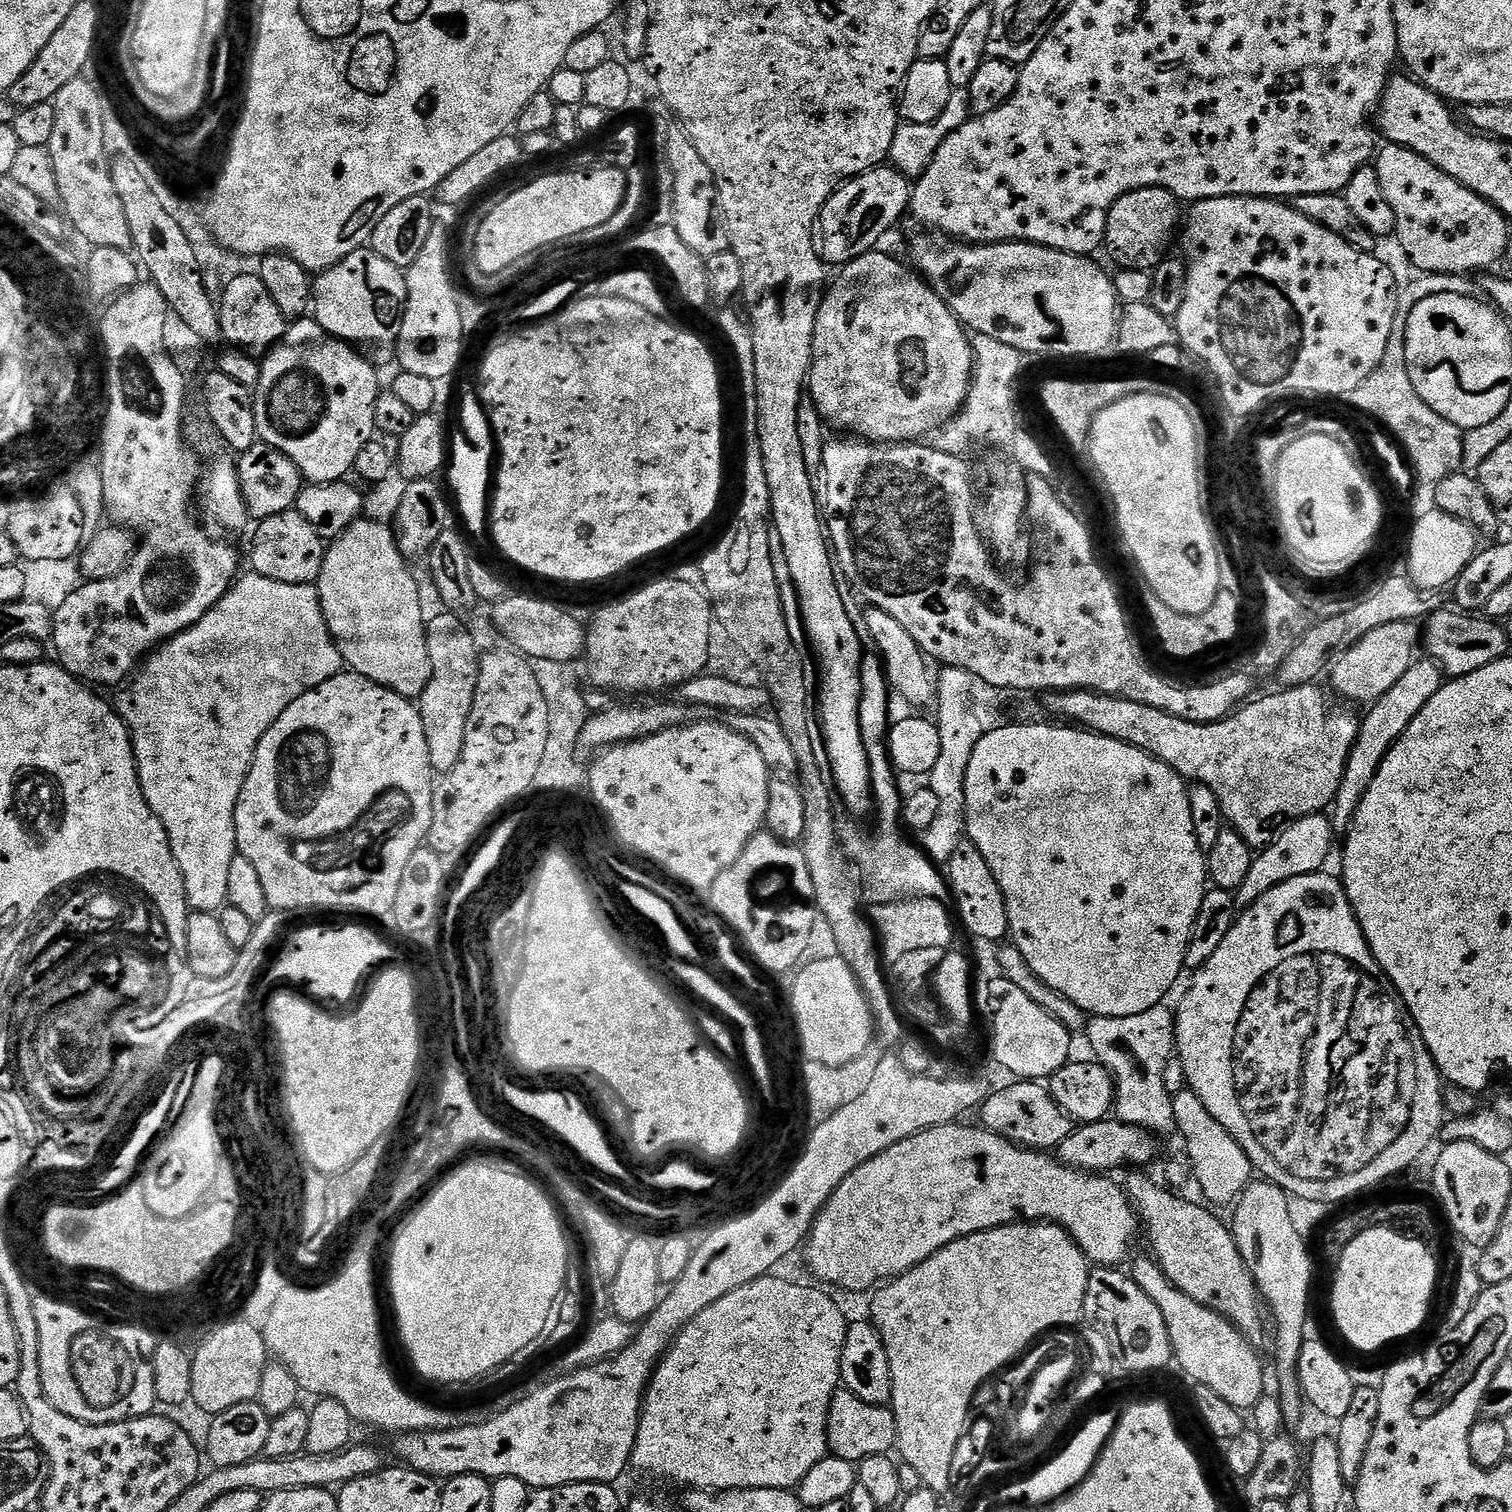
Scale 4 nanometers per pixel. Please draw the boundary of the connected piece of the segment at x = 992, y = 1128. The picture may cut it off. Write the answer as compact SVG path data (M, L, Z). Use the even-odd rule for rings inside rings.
M1035 1080L1012 1082L1009 1088L1000 1088L989 1095L978 1109L979 1123L989 1132L1006 1138L1011 1144L1033 1150L1056 1150L1073 1132L1074 1121L1054 1102L1052 1093Z

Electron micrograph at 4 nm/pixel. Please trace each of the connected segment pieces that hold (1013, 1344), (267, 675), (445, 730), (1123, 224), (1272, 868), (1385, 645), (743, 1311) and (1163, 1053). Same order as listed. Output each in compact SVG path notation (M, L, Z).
M1013 1222L1003 1224L1001 1228L991 1228L985 1232L975 1232L969 1236L950 1242L942 1250L935 1252L926 1262L914 1266L894 1280L887 1281L875 1289L876 1297L872 1300L872 1316L870 1323L876 1327L877 1334L886 1346L886 1358L890 1358L890 1378L892 1379L892 1403L890 1405L896 1419L896 1448L900 1452L899 1459L905 1464L914 1466L921 1485L937 1494L948 1494L948 1470L951 1463L952 1448L956 1448L956 1438L965 1437L964 1408L968 1408L968 1396L974 1396L974 1389L984 1382L984 1376L996 1368L996 1364L1004 1364L1032 1332L1040 1332L1049 1324L1063 1321L1078 1322L1084 1316L1084 1299L1086 1298L1086 1282L1090 1271L1090 1262L1084 1251L1076 1245L1074 1238L1064 1228L1047 1222Z
M241 575L229 588L228 593L194 626L190 626L186 631L179 632L172 639L159 645L139 665L138 671L131 677L127 687L123 689L125 692L121 694L120 704L118 703L120 717L124 719L124 724L132 735L132 749L136 755L136 769L144 797L150 810L154 810L154 814L162 822L162 826L170 838L172 853L178 862L186 886L189 909L213 914L219 913L220 909L225 907L228 899L226 885L227 878L230 876L230 862L234 862L234 858L238 854L234 810L238 802L238 794L246 782L246 774L252 765L258 742L262 742L262 734L266 734L266 730L270 730L270 726L274 726L274 722L278 722L278 718L286 710L286 706L290 706L290 702L302 698L302 694L322 686L322 682L334 678L342 671L340 652L332 641L332 635L326 626L326 618L322 614L319 591L311 584L287 584L286 582L274 582L265 576L247 575Z
M448 610L441 613L433 620L431 617L424 629L429 678L424 693L418 697L418 707L422 730L426 730L426 747L430 750L433 773L447 774L454 770L454 766L458 766L458 758L462 758L466 722L470 722L470 710L474 706L474 694L478 686L481 653L476 652L476 640L471 630L460 621L461 617Z
M1140 188L1127 192L1116 200L1108 212L1107 230L1104 231L1104 250L1119 269L1125 271L1152 270L1163 261L1162 250L1172 230L1177 229L1179 201L1164 188Z
M1315 814L1291 821L1280 829L1268 847L1259 849L1253 855L1252 865L1246 874L1246 882L1242 882L1242 886L1234 893L1237 905L1247 906L1254 903L1258 897L1266 894L1266 890L1290 878L1321 871L1332 852L1332 840L1334 841L1332 822L1327 815Z
M1415 623L1383 624L1370 630L1370 634L1353 644L1348 651L1339 653L1338 659L1331 665L1332 684L1345 696L1341 696L1345 701L1357 700L1358 703L1364 704L1363 706L1368 706L1372 701L1382 698L1382 694L1386 694L1386 690L1390 690L1390 686L1394 686L1394 682L1398 682L1398 678L1406 674L1417 656L1418 628Z
M769 1274L760 1276L754 1282L750 1282L746 1286L738 1286L731 1296L723 1296L714 1301L710 1306L706 1306L706 1310L702 1310L691 1322L676 1335L676 1339L672 1341L671 1348L664 1353L664 1357L657 1364L655 1372L652 1373L652 1380L648 1383L648 1390L644 1394L644 1406L640 1413L640 1425L638 1426L638 1438L636 1439L636 1448L632 1451L631 1467L641 1468L644 1472L653 1472L656 1476L665 1476L668 1480L673 1480L676 1484L685 1484L683 1487L688 1490L711 1490L714 1492L725 1492L726 1490L746 1490L747 1488L791 1488L795 1489L806 1476L818 1464L822 1462L822 1458L829 1455L828 1451L828 1411L830 1410L830 1402L841 1387L840 1379L840 1363L842 1362L842 1350L846 1346L846 1334L850 1323L849 1317L844 1317L844 1312L823 1292L825 1289L807 1288L804 1284L795 1284L792 1280L783 1280L777 1274Z
M1167 1003L1154 1006L1150 1010L1142 1010L1142 1014L1130 1014L1130 1018L1106 1018L1093 1016L1087 1021L1086 1035L1092 1047L1091 1055L1112 1075L1116 1084L1115 1119L1130 1126L1144 1128L1151 1134L1158 1132L1176 1132L1174 1122L1173 1093L1166 1090L1166 1082L1162 1082L1162 1073L1174 1058L1176 1051L1176 1017Z

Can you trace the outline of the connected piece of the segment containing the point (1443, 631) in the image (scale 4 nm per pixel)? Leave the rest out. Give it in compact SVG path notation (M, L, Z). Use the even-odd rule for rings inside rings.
M1451 610L1452 612L1433 611L1427 617L1426 623L1422 628L1422 648L1424 648L1429 657L1435 660L1440 665L1441 669L1449 677L1455 678L1458 676L1465 676L1474 670L1482 670L1482 666L1486 666L1490 662L1500 659L1502 656L1509 655L1510 648L1508 648L1508 636L1499 628L1497 621L1492 618L1483 618L1476 614L1465 614L1459 610Z

